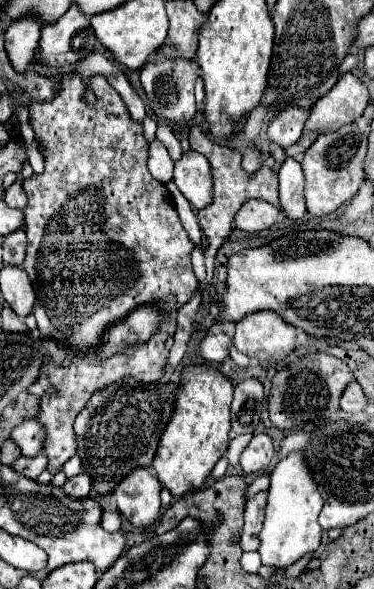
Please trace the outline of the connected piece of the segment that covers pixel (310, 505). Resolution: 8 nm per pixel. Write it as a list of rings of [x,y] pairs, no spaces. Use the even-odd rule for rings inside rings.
[[[293,450],[271,472],[265,520],[259,536],[261,562],[275,568],[287,568],[307,552],[315,552],[321,542],[321,526],[317,522],[321,508],[323,498],[317,490],[317,482],[309,470],[309,464],[305,462],[305,450]]]

